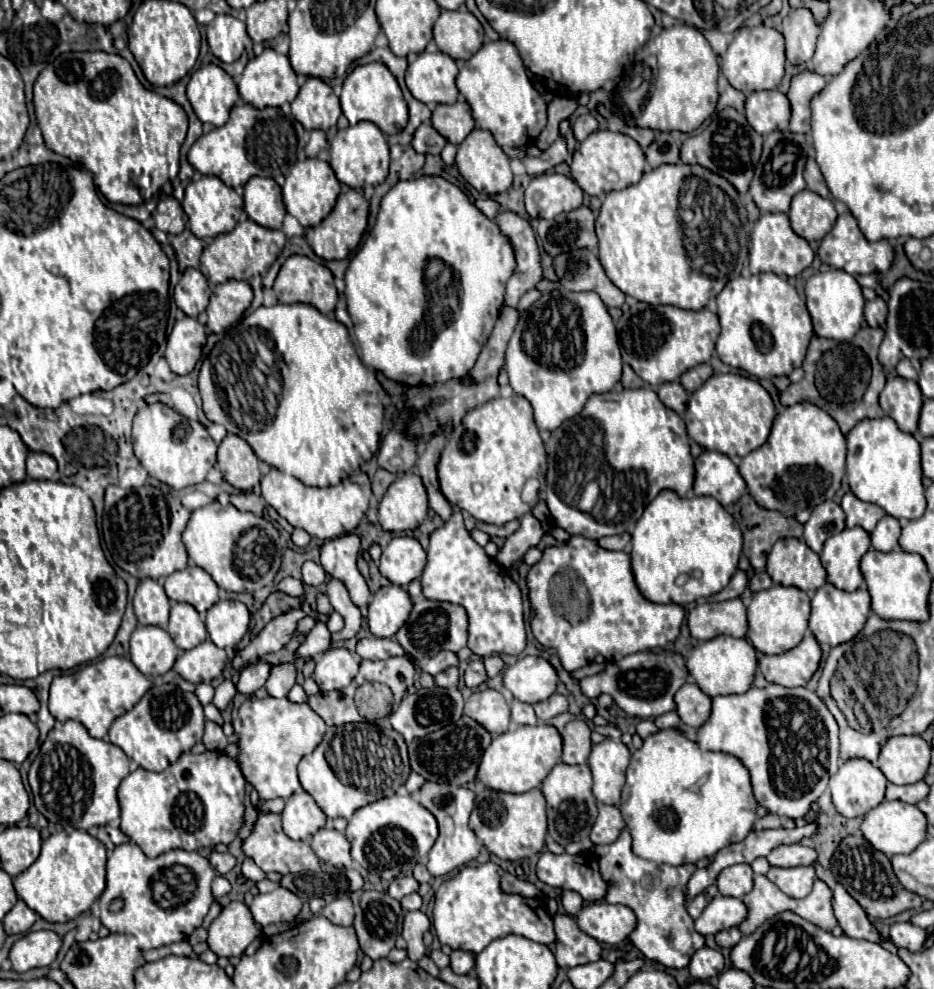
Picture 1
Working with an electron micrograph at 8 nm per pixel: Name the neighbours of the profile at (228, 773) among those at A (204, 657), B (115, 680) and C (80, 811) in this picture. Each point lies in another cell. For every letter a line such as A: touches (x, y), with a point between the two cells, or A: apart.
A: apart
B: apart
C: touches (117, 795)

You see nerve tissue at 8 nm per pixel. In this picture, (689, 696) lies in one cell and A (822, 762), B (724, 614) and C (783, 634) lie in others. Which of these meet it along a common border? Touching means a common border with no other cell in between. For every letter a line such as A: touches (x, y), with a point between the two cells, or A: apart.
A: touches (708, 718)
B: apart
C: apart

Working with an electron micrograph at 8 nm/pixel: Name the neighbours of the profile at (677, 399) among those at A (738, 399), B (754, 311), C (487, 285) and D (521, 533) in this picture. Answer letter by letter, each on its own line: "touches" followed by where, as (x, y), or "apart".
A: touches (686, 404)
B: apart
C: apart
D: apart

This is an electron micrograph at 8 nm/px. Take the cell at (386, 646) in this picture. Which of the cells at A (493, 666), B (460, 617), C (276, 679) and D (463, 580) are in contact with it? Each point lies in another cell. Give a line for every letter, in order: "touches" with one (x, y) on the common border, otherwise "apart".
A: apart
B: touches (400, 645)
C: apart
D: apart

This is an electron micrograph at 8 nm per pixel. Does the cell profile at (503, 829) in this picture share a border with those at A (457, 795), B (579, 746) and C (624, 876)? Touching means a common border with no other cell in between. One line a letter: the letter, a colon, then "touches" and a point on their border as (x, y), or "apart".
A: touches (469, 817)
B: apart
C: apart

